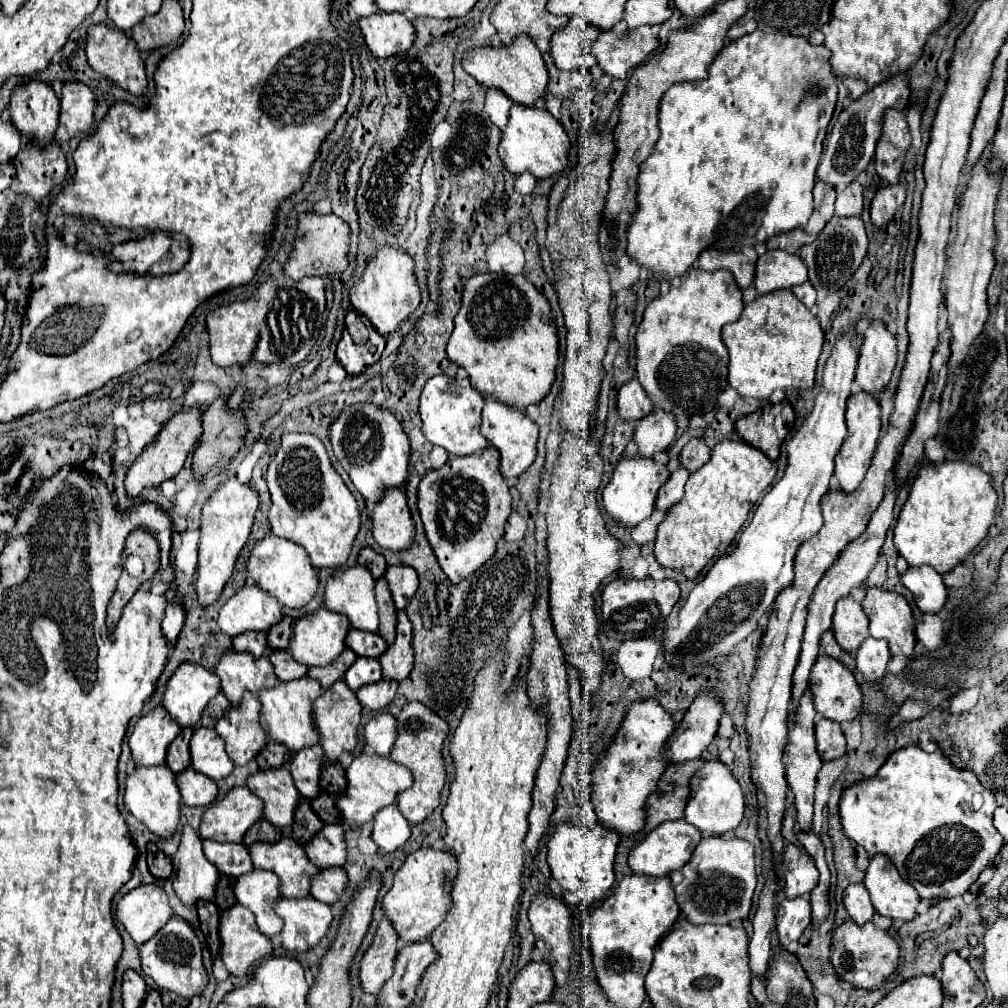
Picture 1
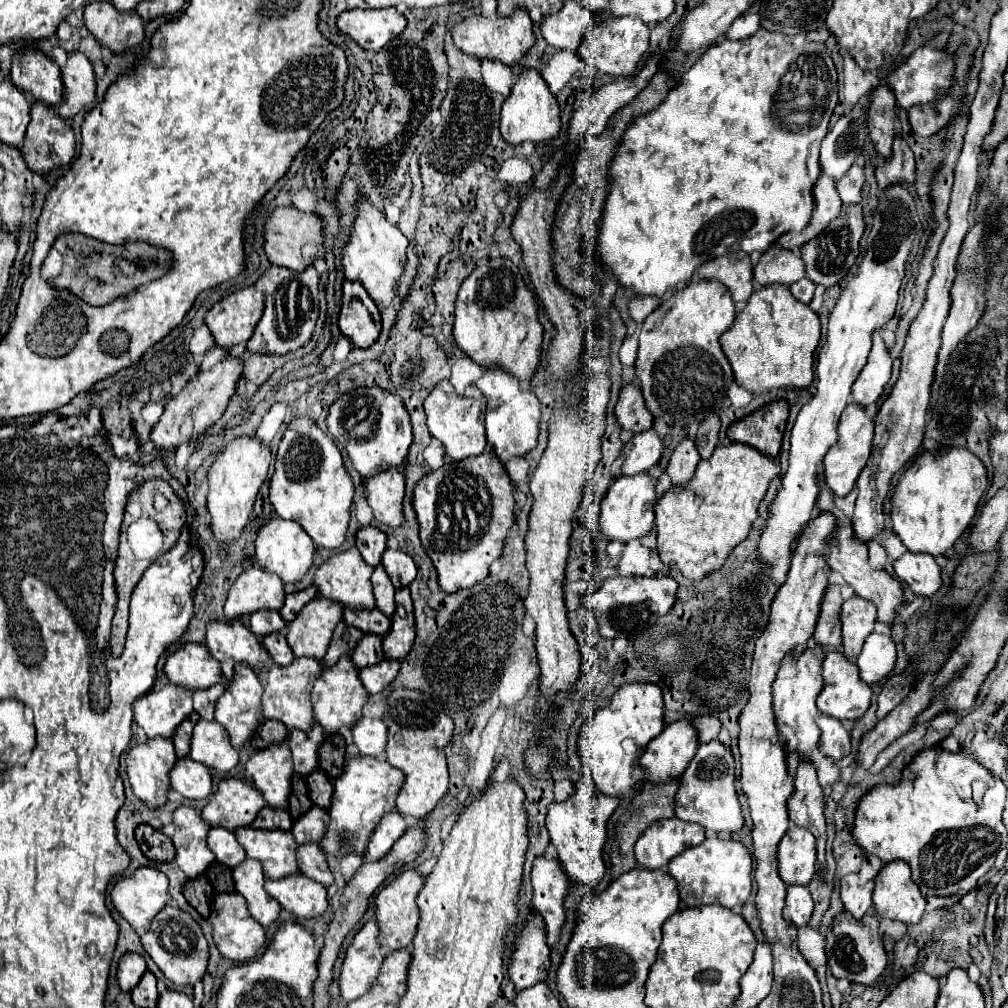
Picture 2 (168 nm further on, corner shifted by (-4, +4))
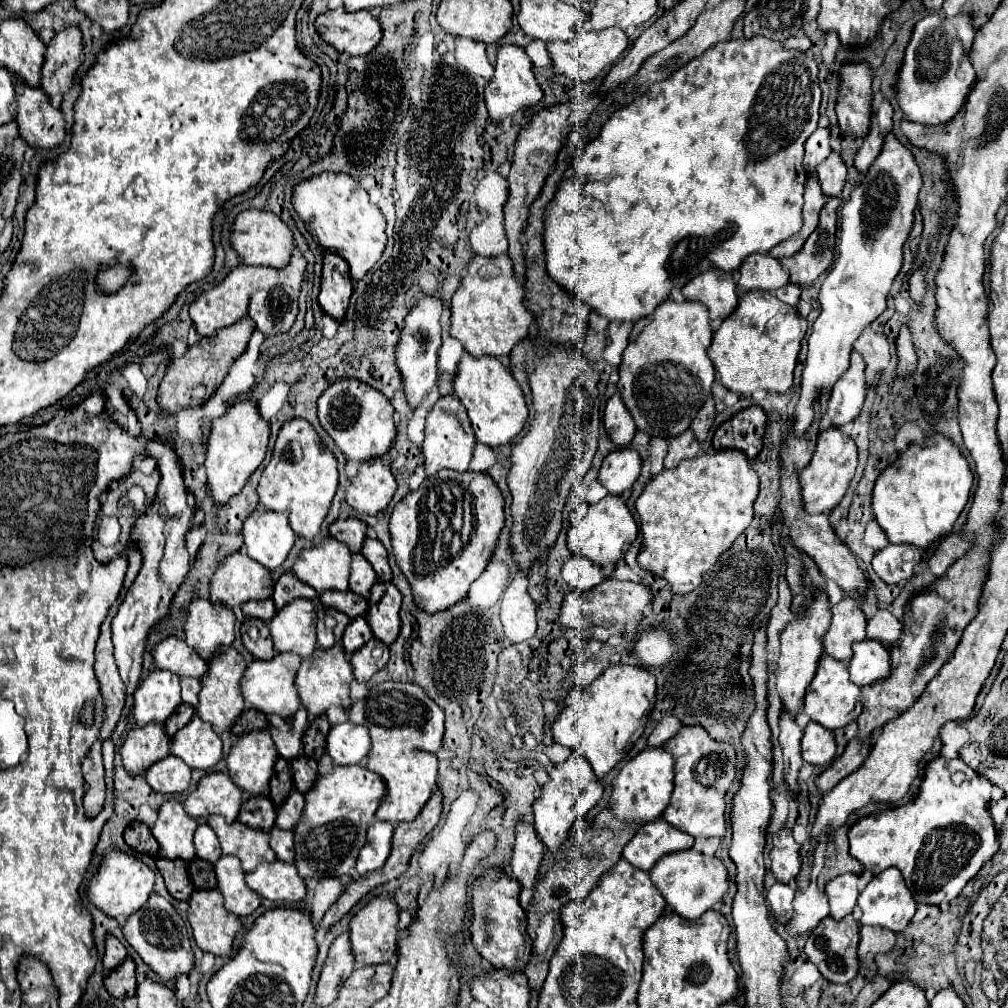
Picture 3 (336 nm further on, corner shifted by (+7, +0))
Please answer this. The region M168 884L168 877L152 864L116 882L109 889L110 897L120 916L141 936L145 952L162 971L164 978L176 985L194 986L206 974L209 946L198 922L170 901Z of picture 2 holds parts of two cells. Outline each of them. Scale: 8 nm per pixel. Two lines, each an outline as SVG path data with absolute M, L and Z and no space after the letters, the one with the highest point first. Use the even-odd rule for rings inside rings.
M151 866L141 867L136 870L131 876L119 880L113 888L110 888L110 897L114 907L119 911L120 916L125 919L138 936L148 931L148 928L157 913L169 904L168 892L169 879L155 868Z
M172 902L156 914L148 931L141 936L145 952L162 971L164 978L183 986L194 986L204 978L210 957L206 941L198 922Z

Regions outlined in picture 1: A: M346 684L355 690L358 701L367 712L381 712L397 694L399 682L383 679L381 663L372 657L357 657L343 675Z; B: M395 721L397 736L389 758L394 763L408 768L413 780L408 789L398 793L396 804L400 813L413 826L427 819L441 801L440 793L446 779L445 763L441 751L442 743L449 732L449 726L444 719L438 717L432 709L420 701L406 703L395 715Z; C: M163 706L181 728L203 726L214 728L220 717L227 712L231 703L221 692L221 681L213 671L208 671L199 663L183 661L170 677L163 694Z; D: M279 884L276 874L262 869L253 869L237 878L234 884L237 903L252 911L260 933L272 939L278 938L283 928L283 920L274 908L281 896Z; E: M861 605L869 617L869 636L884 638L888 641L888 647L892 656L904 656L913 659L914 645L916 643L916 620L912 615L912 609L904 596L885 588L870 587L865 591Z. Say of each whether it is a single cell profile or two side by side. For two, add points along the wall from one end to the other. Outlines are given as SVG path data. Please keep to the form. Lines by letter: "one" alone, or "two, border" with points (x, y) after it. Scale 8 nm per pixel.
A: two, border (383, 679), (364, 684), (355, 690)
B: one
C: two, border (220, 692), (205, 705), (199, 715), (198, 724)
D: one
E: one

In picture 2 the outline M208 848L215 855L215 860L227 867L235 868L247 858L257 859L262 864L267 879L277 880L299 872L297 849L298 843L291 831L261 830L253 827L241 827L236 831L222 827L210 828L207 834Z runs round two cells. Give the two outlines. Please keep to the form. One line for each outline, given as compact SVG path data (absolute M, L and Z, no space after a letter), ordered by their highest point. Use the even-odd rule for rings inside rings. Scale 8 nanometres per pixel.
M222 827L210 828L207 834L208 848L215 855L215 860L227 867L235 868L247 859L246 852L238 843L233 831Z
M241 827L233 831L238 843L244 848L247 858L257 859L262 864L267 879L277 880L299 872L297 849L298 843L291 831L261 830L253 827Z

